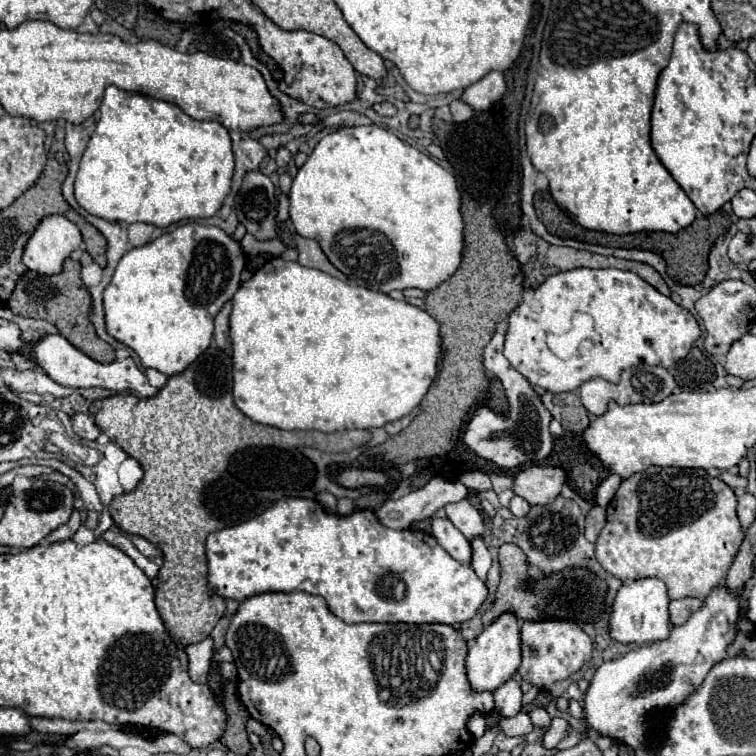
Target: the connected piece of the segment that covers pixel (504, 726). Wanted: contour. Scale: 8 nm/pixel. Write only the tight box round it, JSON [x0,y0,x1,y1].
[499,711,534,737]

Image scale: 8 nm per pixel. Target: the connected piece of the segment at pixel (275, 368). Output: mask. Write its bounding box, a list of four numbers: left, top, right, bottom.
[230,257,440,433]

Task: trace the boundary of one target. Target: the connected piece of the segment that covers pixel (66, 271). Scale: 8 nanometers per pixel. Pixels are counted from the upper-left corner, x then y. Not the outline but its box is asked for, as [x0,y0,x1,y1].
[8,259,114,363]

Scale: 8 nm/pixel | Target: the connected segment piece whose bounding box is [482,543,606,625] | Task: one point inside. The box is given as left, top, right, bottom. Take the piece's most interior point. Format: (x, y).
(577, 595)

